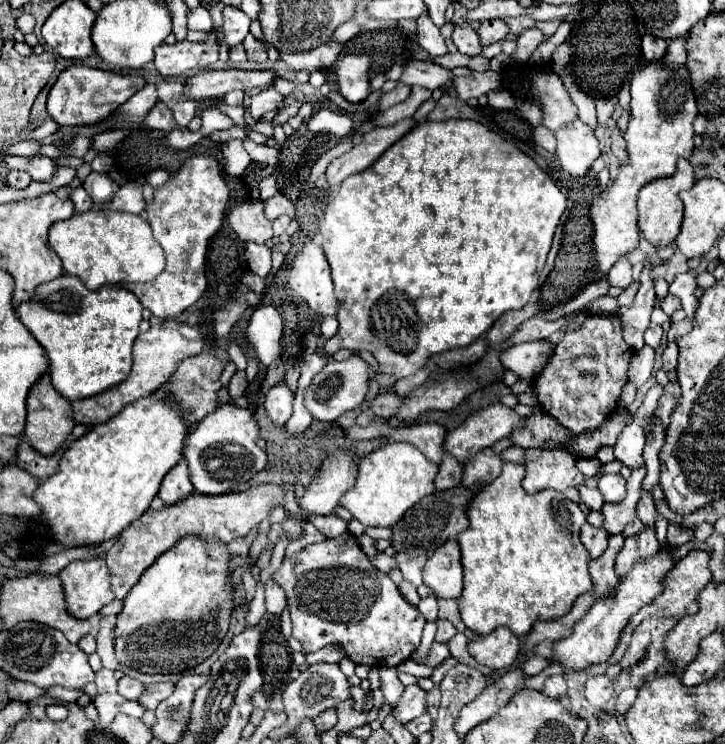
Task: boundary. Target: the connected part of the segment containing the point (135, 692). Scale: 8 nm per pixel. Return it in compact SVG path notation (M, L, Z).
M121 677L119 679L119 693L127 699L139 699L141 693L143 693L143 683L131 679L131 677Z

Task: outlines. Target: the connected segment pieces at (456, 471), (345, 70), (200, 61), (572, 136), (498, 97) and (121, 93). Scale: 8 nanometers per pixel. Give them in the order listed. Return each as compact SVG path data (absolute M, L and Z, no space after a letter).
M445 455L443 457L443 463L441 463L441 469L437 473L437 481L435 481L435 487L437 489L451 489L451 487L457 487L461 483L461 463L453 457L453 455Z
M345 55L337 59L331 71L337 75L337 91L351 103L361 103L369 95L371 57Z
M213 5L209 13L213 15L213 29L205 41L177 41L173 45L163 43L155 49L155 67L163 77L179 77L191 69L207 69L207 65L219 59L217 33L223 25L221 5Z
M579 117L567 123L563 129L557 129L555 137L559 163L563 171L571 175L585 175L591 169L591 163L601 155L593 129Z
M489 91L487 101L495 109L515 109L515 99L509 91Z
M71 65L55 81L47 99L47 111L59 127L95 125L115 113L131 95L143 89L145 83L147 81L141 73L113 73L85 65Z

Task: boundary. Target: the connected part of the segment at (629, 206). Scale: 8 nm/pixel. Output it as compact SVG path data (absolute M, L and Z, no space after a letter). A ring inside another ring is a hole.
M659 61L655 63L645 63L639 67L639 71L635 73L635 77L631 79L631 119L629 125L625 129L625 141L627 141L627 153L629 153L629 161L621 165L619 175L613 179L611 187L603 193L599 193L597 197L593 197L591 207L589 207L589 217L593 223L593 259L595 259L595 277L591 279L591 283L601 281L607 277L607 273L611 271L611 267L627 253L631 253L633 249L639 247L639 229L637 229L637 193L643 185L661 179L661 177L671 177L675 173L675 163L679 157L691 157L695 145L693 145L693 119L697 117L697 103L695 103L695 95L687 77L687 69L681 67L677 71L661 67ZM667 71L671 71L671 75L675 77L673 81L667 81Z

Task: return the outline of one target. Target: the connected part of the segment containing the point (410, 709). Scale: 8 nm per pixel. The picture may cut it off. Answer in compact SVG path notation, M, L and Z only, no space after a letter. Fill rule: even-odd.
M409 685L409 687L405 687L405 693L399 699L399 703L395 705L393 713L401 725L407 725L415 717L423 715L425 709L427 709L427 693L419 685Z

